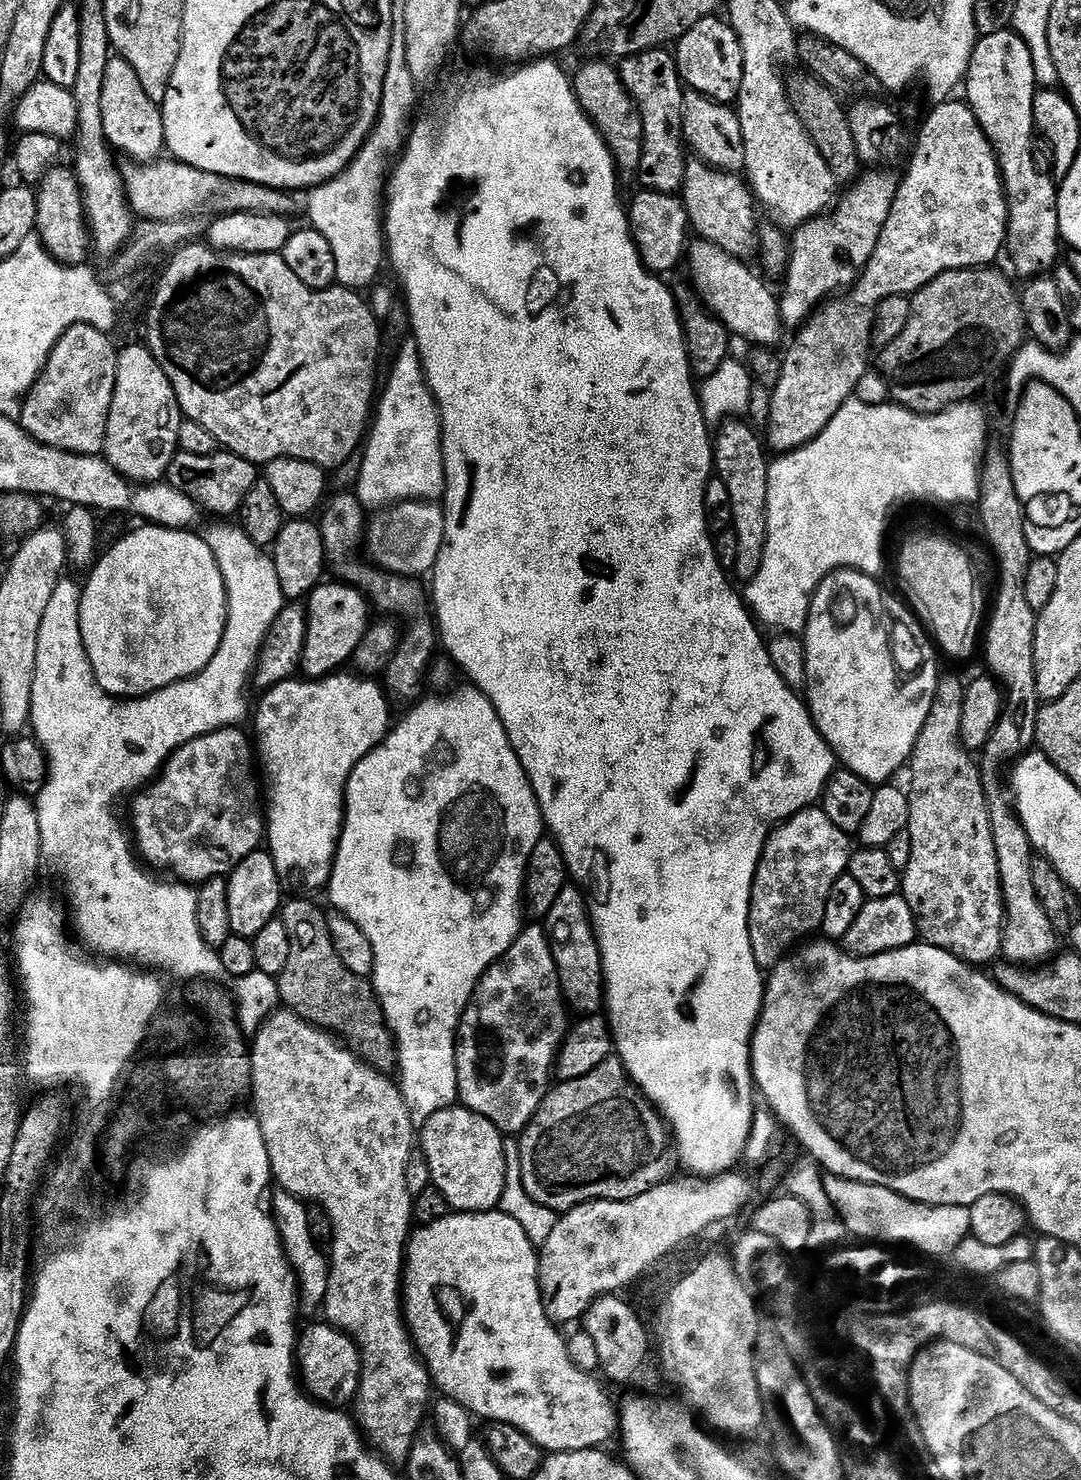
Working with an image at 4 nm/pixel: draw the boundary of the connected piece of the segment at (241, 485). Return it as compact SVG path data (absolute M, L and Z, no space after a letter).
M216 450L213 456L199 456L196 452L181 451L172 459L166 475L167 483L195 502L197 509L213 512L216 516L232 516L245 507L248 492L257 487L257 465L243 456L227 450Z

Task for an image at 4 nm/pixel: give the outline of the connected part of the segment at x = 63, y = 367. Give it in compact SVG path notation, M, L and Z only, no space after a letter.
M75 324L59 339L40 379L25 397L18 419L37 443L68 455L103 453L119 355L110 339L89 324Z

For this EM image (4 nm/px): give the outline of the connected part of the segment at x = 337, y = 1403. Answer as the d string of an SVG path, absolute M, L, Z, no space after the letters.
M327 1322L312 1324L303 1329L298 1340L298 1372L303 1387L313 1400L337 1410L343 1404L351 1405L360 1391L362 1375L362 1353L358 1345L344 1332Z

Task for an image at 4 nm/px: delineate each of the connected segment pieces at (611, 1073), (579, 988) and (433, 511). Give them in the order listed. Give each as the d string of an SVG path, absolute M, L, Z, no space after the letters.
M619 1058L602 1061L584 1077L557 1083L545 1096L519 1140L520 1184L534 1203L553 1208L556 1214L563 1214L592 1200L638 1198L638 1194L646 1194L646 1190L665 1183L673 1175L672 1164L674 1168L678 1160L670 1147L670 1132L665 1121L648 1103L643 1092L634 1087L623 1060Z
M570 892L560 894L546 911L548 914L544 929L549 943L553 946L553 956L565 1001L573 1013L578 1012L577 1015L601 1013L604 1008L603 964L600 943L596 939L587 911L582 908L574 910L574 898Z
M401 501L379 512L382 513L373 521L371 519L366 528L371 563L389 575L408 579L429 575L436 567L438 554L444 544L443 507L431 501Z

